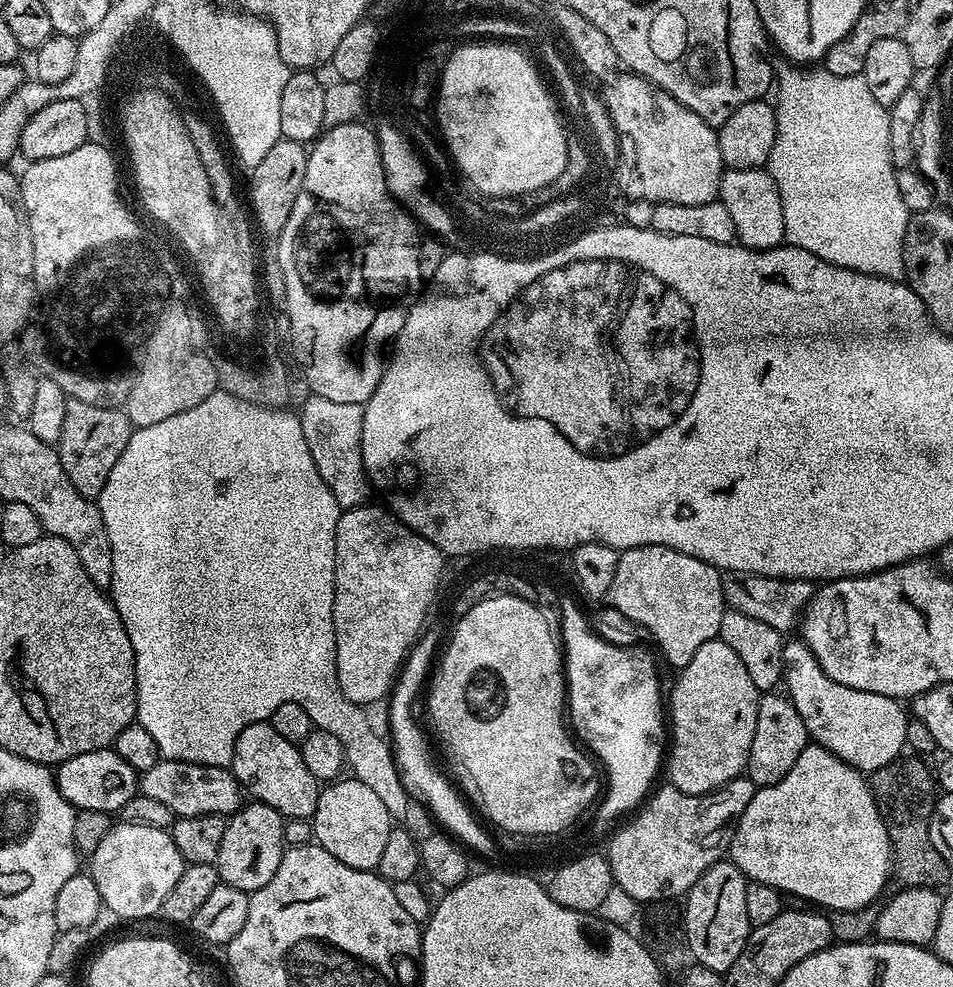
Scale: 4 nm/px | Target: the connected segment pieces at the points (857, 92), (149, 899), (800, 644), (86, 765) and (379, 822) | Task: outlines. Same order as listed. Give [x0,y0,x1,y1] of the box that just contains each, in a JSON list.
[[766,66,910,282],[90,823,185,920],[784,639,909,774],[55,747,138,814],[310,778,394,870]]

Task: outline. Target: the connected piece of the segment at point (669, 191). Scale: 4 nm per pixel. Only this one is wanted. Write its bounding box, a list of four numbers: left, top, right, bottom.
[635,106,726,206]

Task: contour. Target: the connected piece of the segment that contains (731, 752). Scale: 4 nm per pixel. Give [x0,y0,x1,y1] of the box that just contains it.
[670,638,762,796]

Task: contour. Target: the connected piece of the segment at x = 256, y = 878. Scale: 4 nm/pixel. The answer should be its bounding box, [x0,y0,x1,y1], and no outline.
[215,802,286,894]

